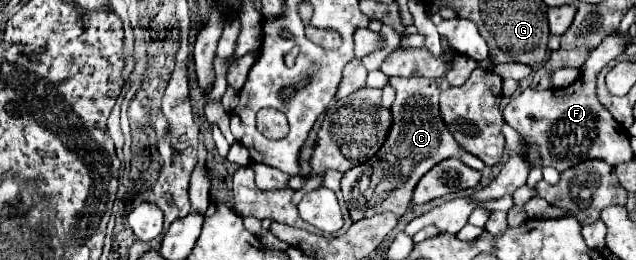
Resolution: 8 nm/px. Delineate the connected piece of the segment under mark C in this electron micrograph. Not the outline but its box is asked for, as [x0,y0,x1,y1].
[341,78,461,222]

